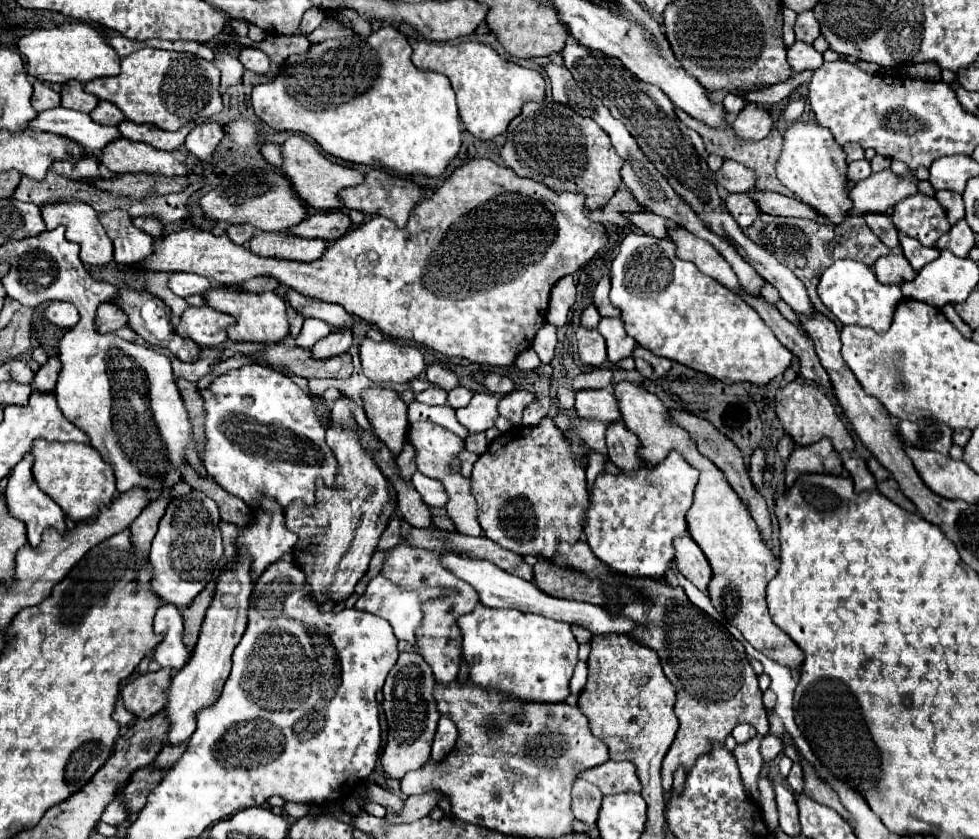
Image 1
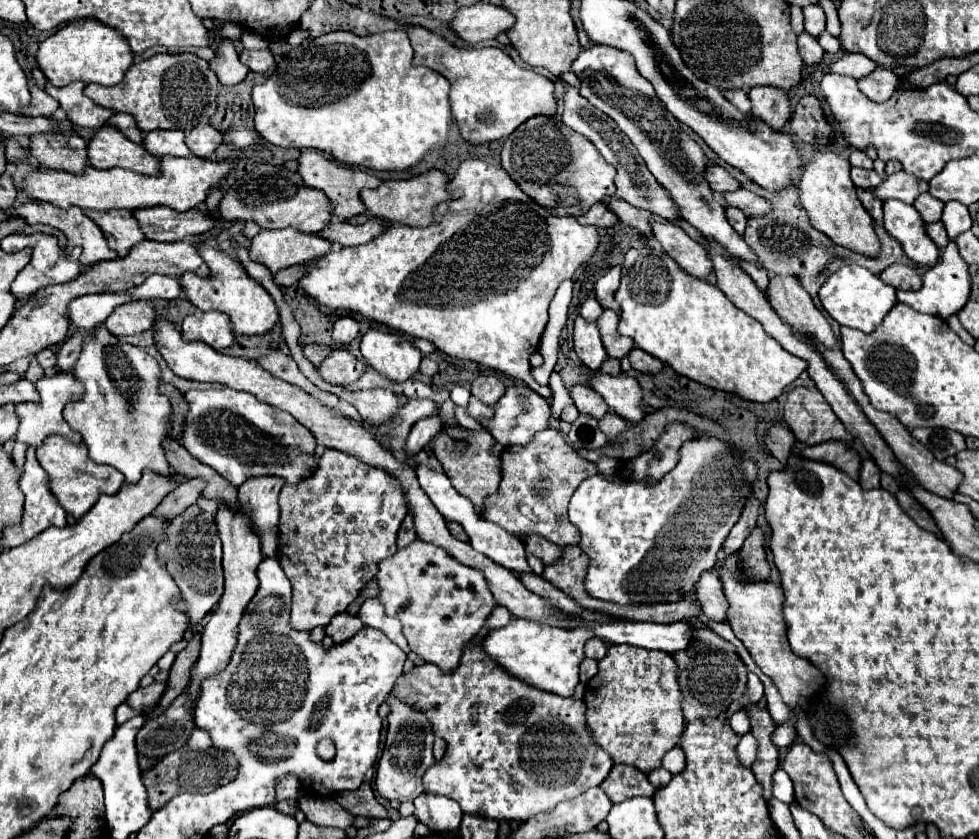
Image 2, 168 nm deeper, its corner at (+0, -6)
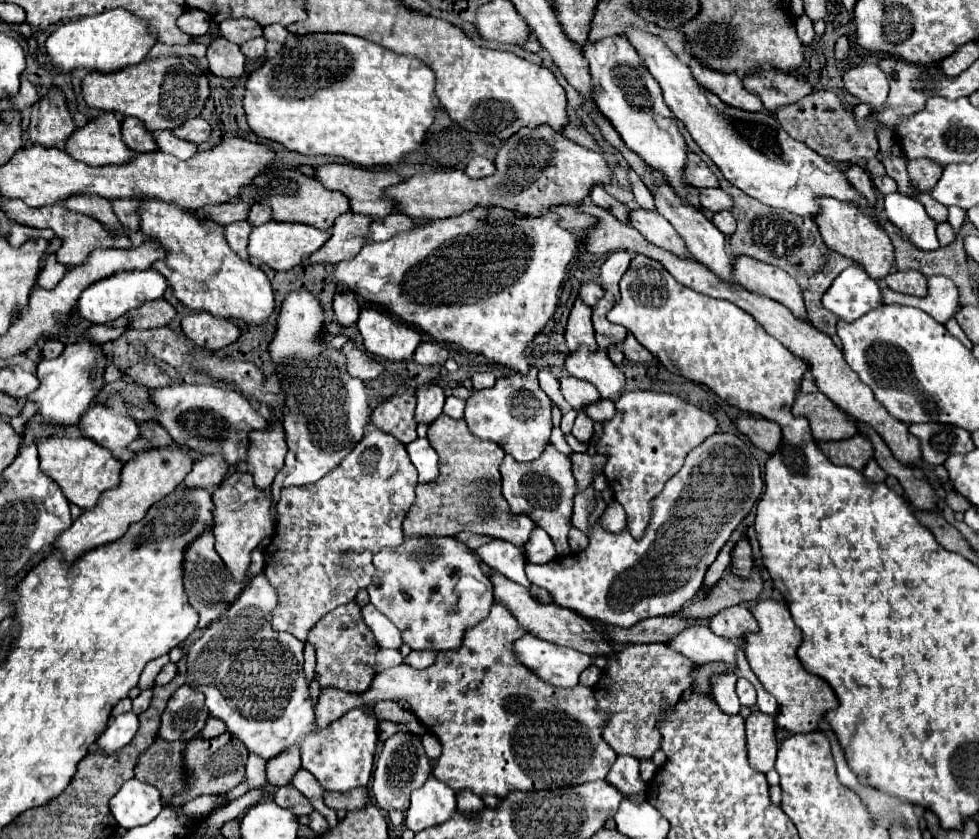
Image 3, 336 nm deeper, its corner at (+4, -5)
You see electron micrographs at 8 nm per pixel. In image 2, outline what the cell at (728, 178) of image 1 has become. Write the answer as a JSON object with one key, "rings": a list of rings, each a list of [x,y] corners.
{"rings":[[[711,165],[707,167],[705,171],[705,177],[707,177],[707,183],[713,191],[719,191],[719,193],[725,193],[725,191],[735,191],[739,189],[739,181],[735,181],[723,167],[719,165]]]}

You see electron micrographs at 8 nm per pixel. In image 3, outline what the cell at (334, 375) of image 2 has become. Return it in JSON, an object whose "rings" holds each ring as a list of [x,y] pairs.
{"rings":[[[347,342],[341,348],[341,352],[347,358],[345,368],[347,368],[349,376],[355,376],[355,378],[359,378],[363,382],[369,382],[369,380],[377,378],[383,372],[383,364],[377,362],[377,360],[373,360],[373,358],[369,358],[365,352],[357,350],[353,342]]]}

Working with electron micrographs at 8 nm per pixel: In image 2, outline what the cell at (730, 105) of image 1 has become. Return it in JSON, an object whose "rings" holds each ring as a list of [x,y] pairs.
{"rings":[[[731,89],[731,91],[723,91],[723,95],[725,95],[725,99],[731,101],[737,109],[751,111],[751,101],[749,101],[749,97],[747,97],[745,91],[741,91],[741,89]]]}

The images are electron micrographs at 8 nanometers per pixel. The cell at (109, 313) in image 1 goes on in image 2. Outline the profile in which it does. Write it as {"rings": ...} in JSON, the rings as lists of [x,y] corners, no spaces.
{"rings":[[[133,301],[115,309],[115,313],[111,313],[111,317],[105,321],[105,327],[117,337],[137,335],[151,329],[155,317],[157,311],[151,301]]]}

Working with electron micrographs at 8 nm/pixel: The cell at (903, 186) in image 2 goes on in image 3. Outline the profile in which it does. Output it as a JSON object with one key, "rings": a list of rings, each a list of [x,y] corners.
{"rings":[[[911,160],[907,164],[907,172],[909,172],[909,182],[915,190],[931,192],[931,188],[937,184],[943,172],[943,166],[935,164],[933,160]]]}

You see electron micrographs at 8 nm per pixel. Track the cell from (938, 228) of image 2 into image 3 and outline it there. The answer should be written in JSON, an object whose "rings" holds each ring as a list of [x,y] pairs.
{"rings":[[[947,222],[937,224],[937,238],[939,238],[941,246],[947,246],[947,244],[951,244],[955,240],[955,234],[953,234],[953,230],[951,230],[951,226]]]}

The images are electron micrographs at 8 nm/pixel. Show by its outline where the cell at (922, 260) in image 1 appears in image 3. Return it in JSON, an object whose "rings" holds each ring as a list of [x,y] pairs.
{"rings":[[[899,192],[887,194],[885,216],[901,230],[901,234],[907,240],[911,240],[911,244],[915,244],[915,248],[925,252],[939,248],[939,242],[935,236],[937,222],[927,216],[925,208],[917,200]]]}

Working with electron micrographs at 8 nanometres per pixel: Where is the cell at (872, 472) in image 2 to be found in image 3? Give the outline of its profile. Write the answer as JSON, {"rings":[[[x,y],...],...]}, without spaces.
{"rings":[[[869,460],[867,466],[863,468],[863,476],[869,480],[869,482],[883,482],[887,478],[887,474],[879,468],[879,464],[875,460]]]}

